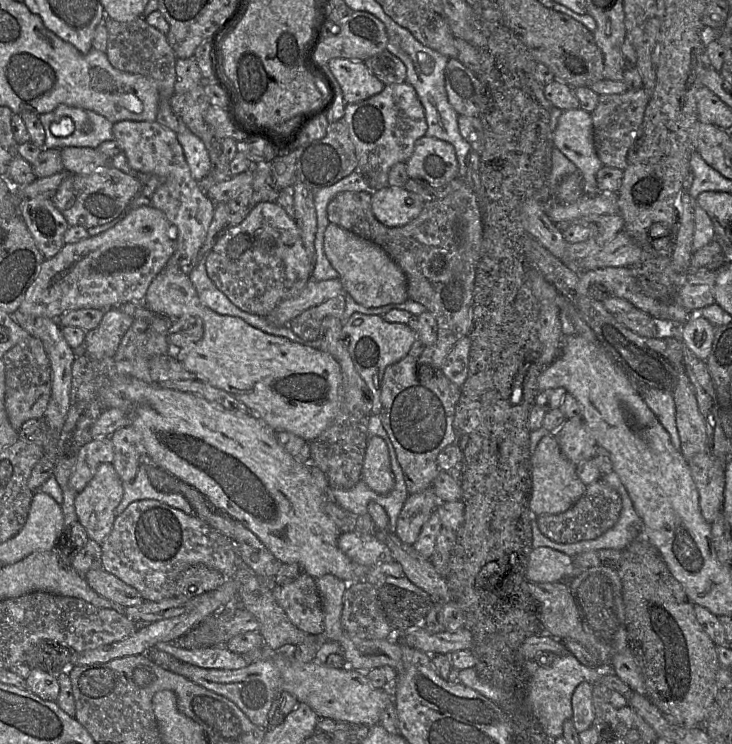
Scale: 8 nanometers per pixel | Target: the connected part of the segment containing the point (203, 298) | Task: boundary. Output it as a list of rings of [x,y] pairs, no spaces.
[[[205,259],[188,269],[190,280],[197,292],[200,302],[220,315],[236,316],[240,318],[240,310],[224,293],[222,293],[209,278]]]

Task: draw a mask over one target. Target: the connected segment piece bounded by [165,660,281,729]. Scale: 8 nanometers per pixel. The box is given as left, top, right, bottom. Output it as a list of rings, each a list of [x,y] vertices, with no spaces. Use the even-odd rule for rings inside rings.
[[[261,660],[248,664],[237,670],[205,669],[185,662],[174,662],[165,668],[185,677],[216,694],[233,702],[256,726],[268,728],[268,713],[280,692],[281,672],[272,660]]]

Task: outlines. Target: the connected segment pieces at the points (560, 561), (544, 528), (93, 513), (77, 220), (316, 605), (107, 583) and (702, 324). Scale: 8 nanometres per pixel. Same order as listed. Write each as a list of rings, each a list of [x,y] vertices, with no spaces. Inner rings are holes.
[[[540,547],[527,558],[525,578],[534,583],[565,582],[572,574],[574,558],[562,552]]]
[[[603,478],[586,486],[584,495],[566,512],[536,517],[539,530],[547,538],[557,543],[576,543],[594,540],[611,529],[619,519],[622,500],[619,493]]]
[[[112,463],[101,464],[86,487],[74,500],[78,522],[89,539],[99,545],[110,534],[123,485]]]
[[[111,166],[86,175],[70,175],[59,186],[52,198],[70,226],[86,229],[106,224],[118,217],[129,203],[141,195],[141,182]]]
[[[301,572],[293,581],[276,585],[272,595],[296,628],[310,635],[322,635],[322,601],[313,577]]]
[[[103,569],[89,570],[83,577],[96,593],[116,607],[127,608],[146,601],[135,588]]]
[[[691,314],[690,319],[681,325],[680,335],[687,348],[700,360],[706,362],[714,340],[714,325],[701,315]]]

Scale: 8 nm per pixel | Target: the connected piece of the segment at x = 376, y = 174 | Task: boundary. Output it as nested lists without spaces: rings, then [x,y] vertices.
[[[408,83],[386,85],[377,95],[355,104],[346,104],[344,120],[358,159],[357,170],[373,189],[388,185],[392,166],[405,163],[416,141],[427,131],[425,111],[415,89]]]

